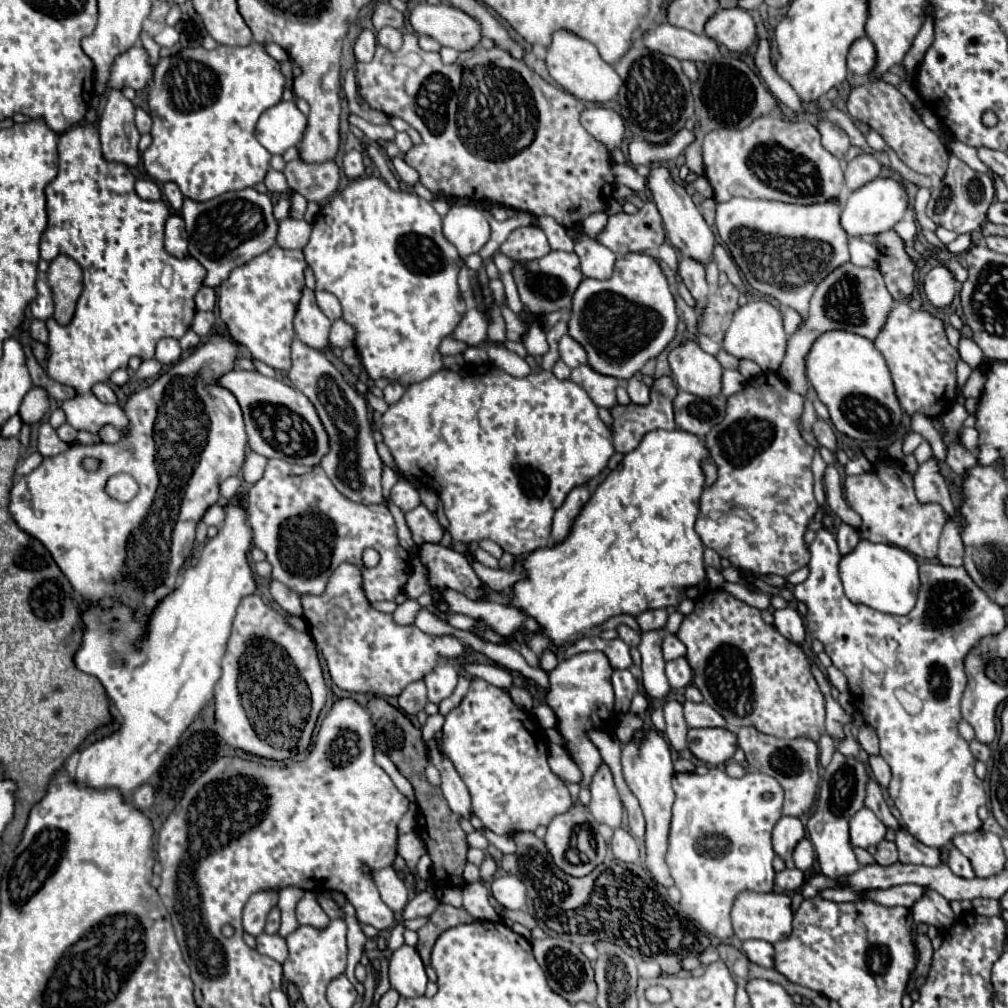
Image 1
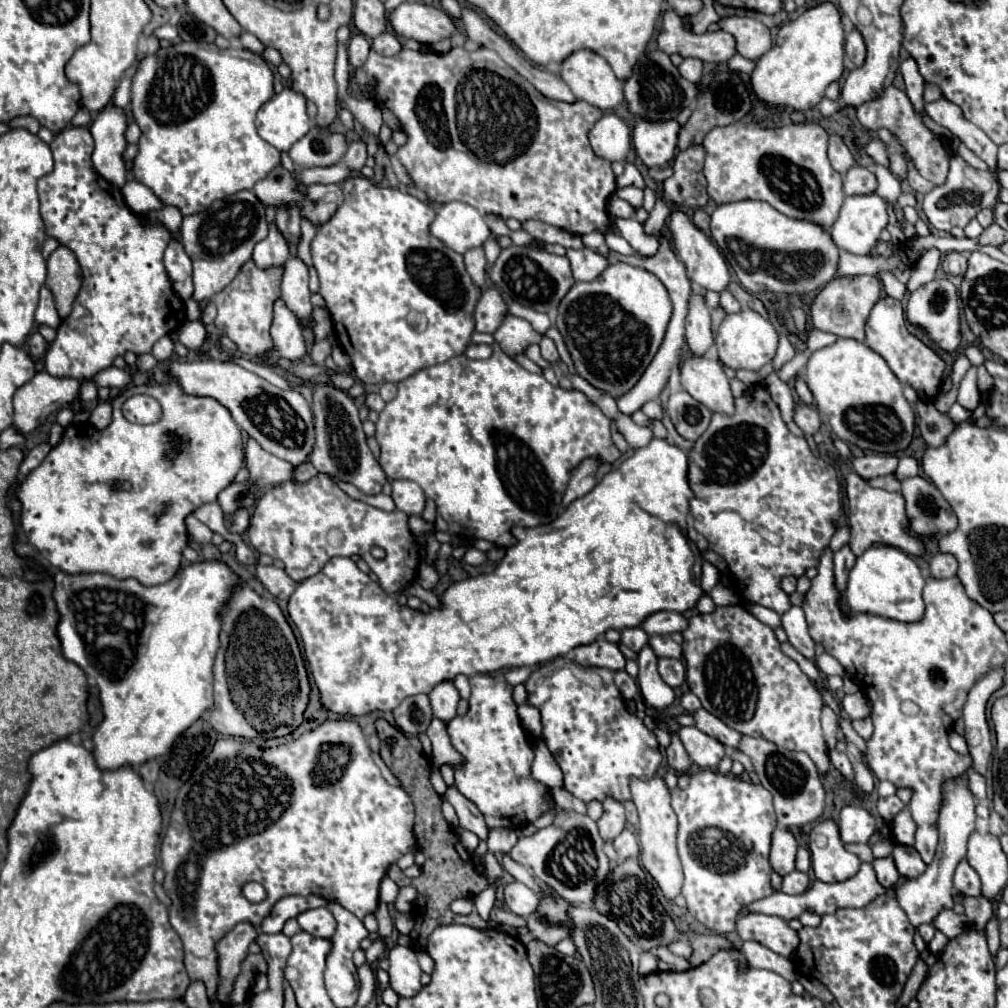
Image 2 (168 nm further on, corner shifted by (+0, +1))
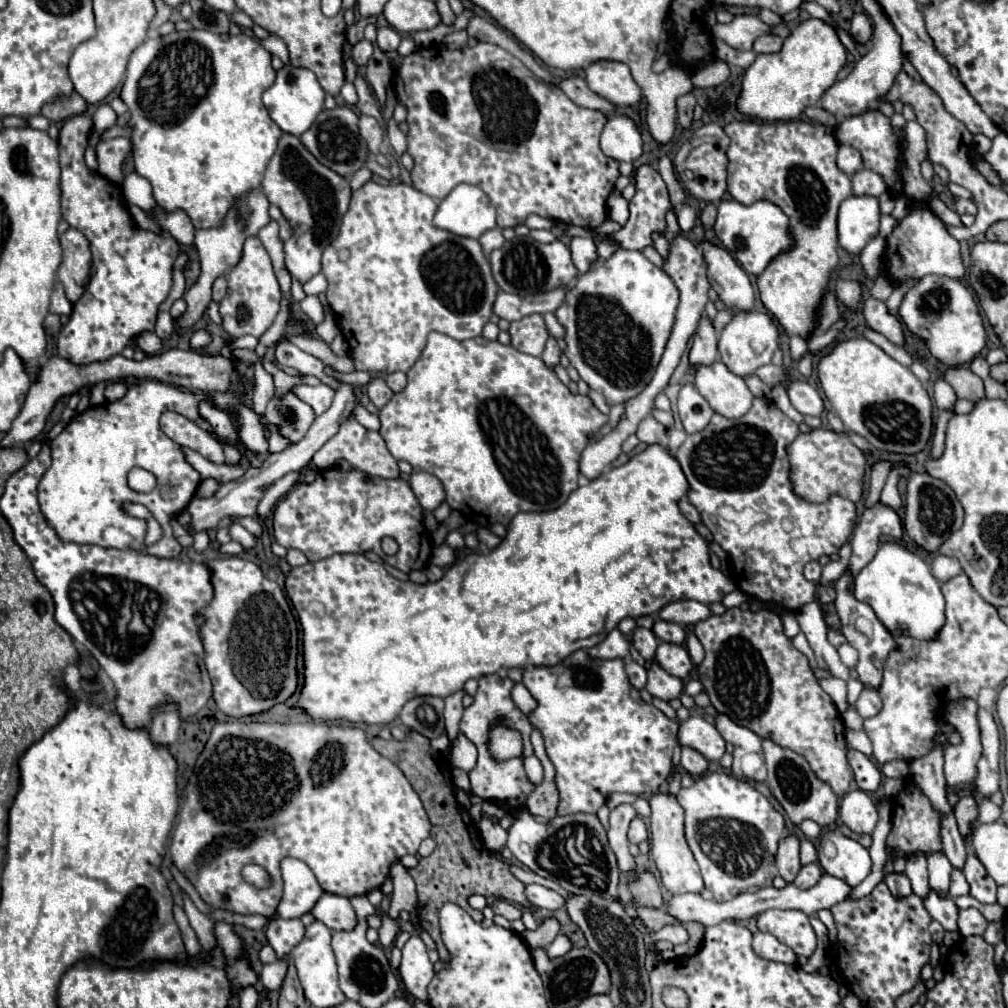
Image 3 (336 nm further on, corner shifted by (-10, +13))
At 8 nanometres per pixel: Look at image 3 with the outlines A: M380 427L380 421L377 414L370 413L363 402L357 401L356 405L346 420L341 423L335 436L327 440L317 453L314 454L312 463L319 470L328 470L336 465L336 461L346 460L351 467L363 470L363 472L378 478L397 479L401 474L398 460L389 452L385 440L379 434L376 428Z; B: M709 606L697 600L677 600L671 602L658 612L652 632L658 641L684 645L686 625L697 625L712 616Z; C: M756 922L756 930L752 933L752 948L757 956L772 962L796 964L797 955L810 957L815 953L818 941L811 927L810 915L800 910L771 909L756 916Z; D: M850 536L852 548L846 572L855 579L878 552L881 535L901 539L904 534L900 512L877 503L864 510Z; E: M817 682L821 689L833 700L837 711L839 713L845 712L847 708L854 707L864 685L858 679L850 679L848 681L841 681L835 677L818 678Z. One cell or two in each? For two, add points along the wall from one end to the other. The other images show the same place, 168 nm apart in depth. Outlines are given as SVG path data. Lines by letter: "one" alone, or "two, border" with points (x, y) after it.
A: two, border (351, 415), (362, 425), (375, 429)
B: two, border (658, 616), (660, 619), (674, 621), (684, 626)
C: two, border (756, 930), (767, 931), (774, 935), (796, 955)
D: one
E: two, border (846, 681), (846, 702), (850, 706)

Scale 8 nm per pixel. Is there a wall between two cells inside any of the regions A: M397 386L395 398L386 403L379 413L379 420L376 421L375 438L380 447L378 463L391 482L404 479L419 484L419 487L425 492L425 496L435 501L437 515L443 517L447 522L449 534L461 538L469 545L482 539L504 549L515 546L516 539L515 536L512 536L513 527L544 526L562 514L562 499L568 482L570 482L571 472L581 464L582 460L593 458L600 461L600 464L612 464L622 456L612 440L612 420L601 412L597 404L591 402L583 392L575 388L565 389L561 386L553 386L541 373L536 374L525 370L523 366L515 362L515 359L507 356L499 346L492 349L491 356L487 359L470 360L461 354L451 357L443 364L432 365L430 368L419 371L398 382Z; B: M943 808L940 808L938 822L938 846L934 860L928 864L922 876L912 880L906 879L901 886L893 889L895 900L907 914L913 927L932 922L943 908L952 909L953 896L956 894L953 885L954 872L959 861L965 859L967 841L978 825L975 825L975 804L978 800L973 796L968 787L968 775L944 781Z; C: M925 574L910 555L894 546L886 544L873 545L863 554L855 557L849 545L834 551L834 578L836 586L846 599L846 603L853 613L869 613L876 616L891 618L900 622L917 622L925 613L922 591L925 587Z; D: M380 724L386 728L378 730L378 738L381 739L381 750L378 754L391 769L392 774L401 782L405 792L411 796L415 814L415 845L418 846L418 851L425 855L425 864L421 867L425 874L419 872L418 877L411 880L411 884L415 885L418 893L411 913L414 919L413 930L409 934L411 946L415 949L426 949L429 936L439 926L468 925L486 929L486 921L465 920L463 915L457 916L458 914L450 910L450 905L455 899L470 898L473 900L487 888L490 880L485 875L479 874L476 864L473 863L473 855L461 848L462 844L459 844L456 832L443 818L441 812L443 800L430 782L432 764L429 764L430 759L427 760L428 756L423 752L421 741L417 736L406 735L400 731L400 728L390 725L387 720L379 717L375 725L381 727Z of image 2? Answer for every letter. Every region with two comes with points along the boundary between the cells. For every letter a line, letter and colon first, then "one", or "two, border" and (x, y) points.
A: one
B: one
C: two, border (856, 557), (854, 564), (847, 574), (843, 593)
D: one

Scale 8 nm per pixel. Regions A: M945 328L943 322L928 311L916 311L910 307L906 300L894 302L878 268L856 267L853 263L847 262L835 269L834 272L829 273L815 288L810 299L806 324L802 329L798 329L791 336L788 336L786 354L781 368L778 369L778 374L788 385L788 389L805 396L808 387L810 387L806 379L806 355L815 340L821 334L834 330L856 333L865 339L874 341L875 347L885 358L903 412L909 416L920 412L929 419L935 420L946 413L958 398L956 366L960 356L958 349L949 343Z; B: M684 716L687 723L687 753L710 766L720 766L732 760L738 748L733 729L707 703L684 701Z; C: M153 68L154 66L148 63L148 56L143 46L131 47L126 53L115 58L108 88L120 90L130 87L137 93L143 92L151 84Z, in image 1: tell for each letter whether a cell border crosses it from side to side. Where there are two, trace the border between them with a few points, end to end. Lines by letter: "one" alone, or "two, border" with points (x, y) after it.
A: two, border (894, 302), (883, 321), (874, 340)
B: two, border (688, 728), (718, 726), (728, 729)
C: one

